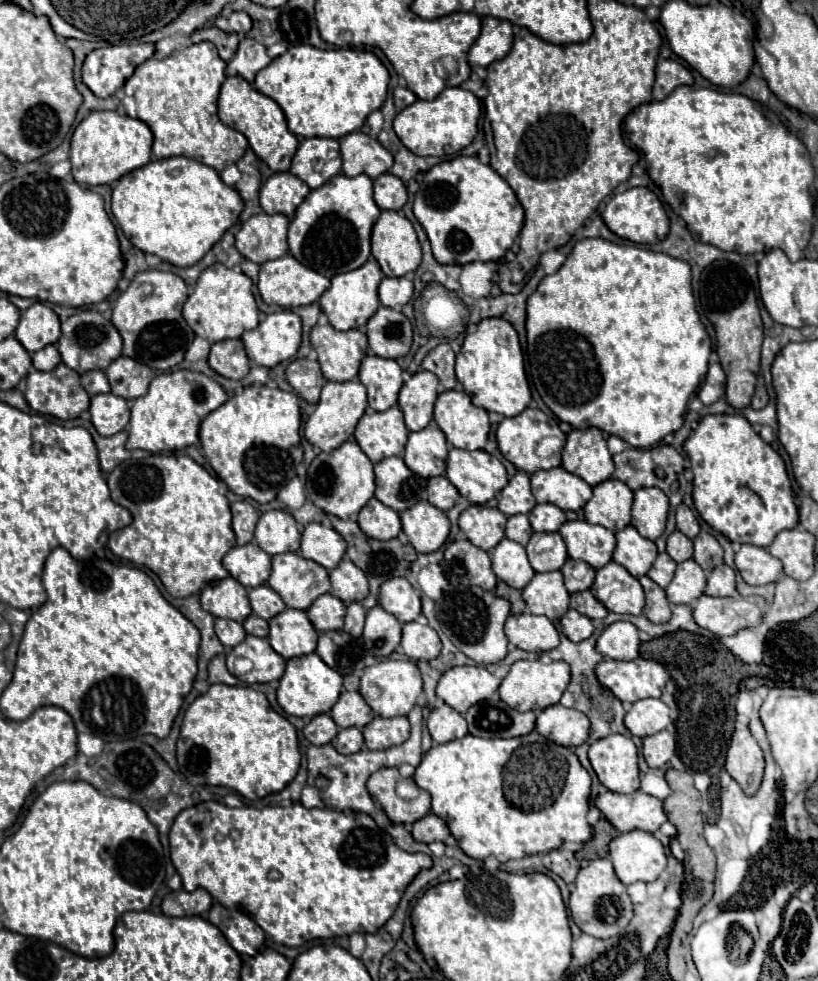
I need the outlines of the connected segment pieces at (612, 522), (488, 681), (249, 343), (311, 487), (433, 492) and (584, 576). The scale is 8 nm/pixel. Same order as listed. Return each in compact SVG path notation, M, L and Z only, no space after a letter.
M606 479L594 487L592 499L584 507L588 523L602 525L614 533L630 525L632 491L618 479Z
M480 665L452 667L440 677L436 695L464 715L472 705L490 699L498 691L498 685L500 679Z
M290 309L272 313L256 329L246 331L242 341L252 363L274 367L298 353L302 343L302 321Z
M354 439L342 443L330 453L320 453L308 467L308 497L316 507L340 519L350 519L352 515L358 515L360 509L374 497L374 489L374 465Z
M432 477L428 481L428 487L426 487L426 493L428 493L428 501L446 511L446 509L452 509L454 507L454 501L458 499L458 489L446 479L446 477Z
M568 559L562 567L562 575L564 575L564 583L566 589L570 593L578 593L578 591L586 591L592 587L594 577L596 577L596 569L592 569L588 563L584 561L576 561L576 559Z

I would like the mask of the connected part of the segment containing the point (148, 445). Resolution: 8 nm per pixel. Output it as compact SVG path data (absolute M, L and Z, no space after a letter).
M178 369L160 373L152 379L146 397L132 401L132 417L128 425L128 449L144 449L150 453L178 451L198 443L198 429L202 419L226 403L226 391L208 375Z

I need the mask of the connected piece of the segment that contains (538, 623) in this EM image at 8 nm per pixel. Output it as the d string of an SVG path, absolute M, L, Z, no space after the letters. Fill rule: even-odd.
M534 613L510 615L506 621L506 637L516 647L532 653L550 651L560 643L554 623L548 617Z

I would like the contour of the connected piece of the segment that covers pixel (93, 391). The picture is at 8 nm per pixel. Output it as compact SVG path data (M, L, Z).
M86 371L80 375L82 379L82 387L90 393L90 395L98 395L98 393L110 393L110 385L108 385L108 377L104 371Z

